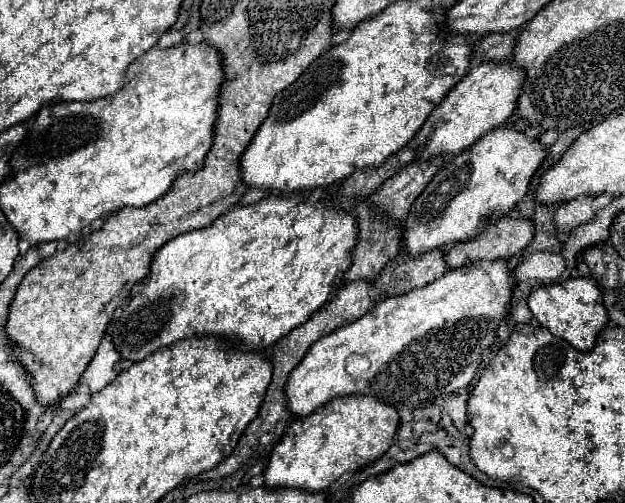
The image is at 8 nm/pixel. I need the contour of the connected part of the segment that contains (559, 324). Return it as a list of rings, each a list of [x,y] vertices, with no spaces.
[[[569,278],[565,282],[543,284],[543,286],[531,288],[527,306],[533,312],[533,318],[541,326],[549,328],[555,336],[571,342],[573,348],[583,350],[583,352],[593,348],[597,332],[609,322],[607,310],[603,308],[601,292],[591,278]]]

